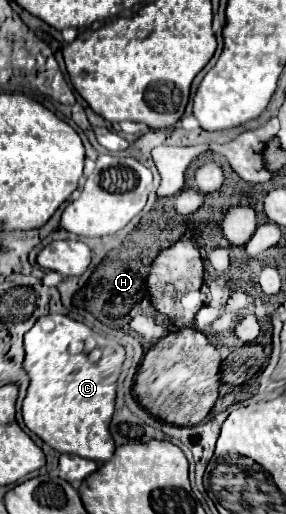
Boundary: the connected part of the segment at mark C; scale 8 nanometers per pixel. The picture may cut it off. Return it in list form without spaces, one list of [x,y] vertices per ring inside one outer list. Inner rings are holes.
[[[48,314],[38,318],[34,328],[24,334],[24,352],[24,370],[30,378],[28,394],[22,402],[22,416],[26,426],[62,454],[78,454],[82,458],[106,462],[114,454],[114,440],[108,426],[114,412],[116,382],[124,364],[124,348],[118,342],[92,332],[82,322],[62,314]]]

